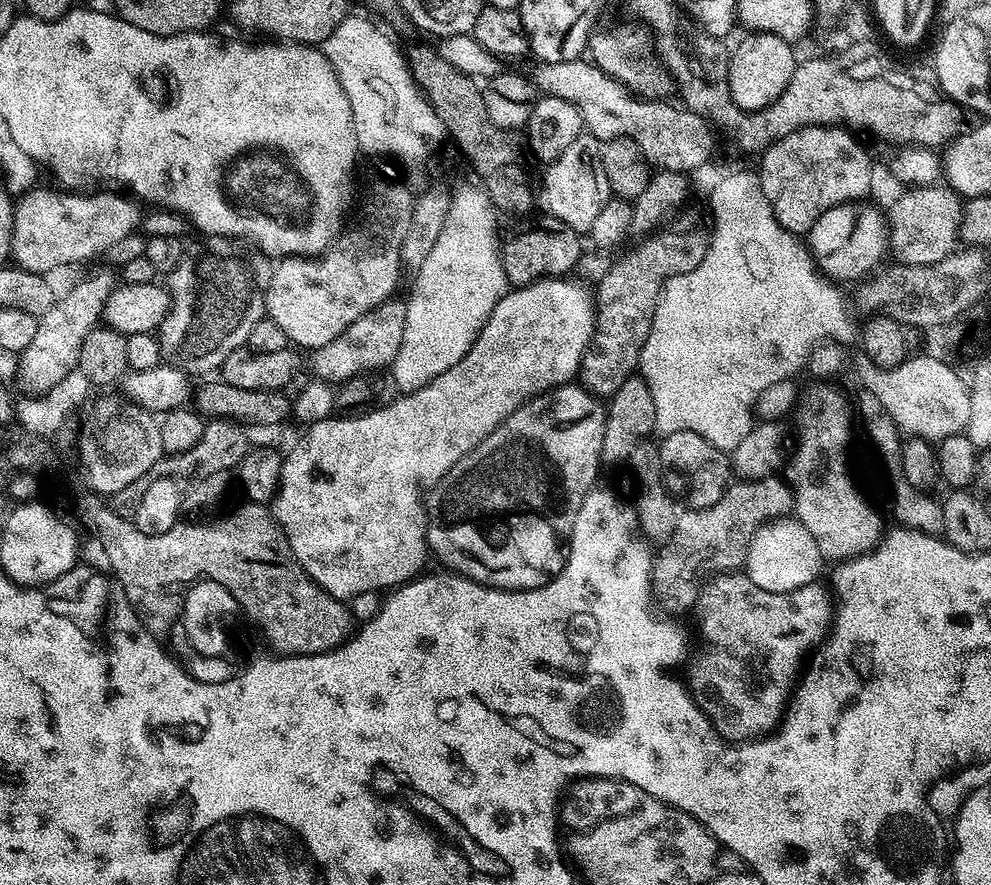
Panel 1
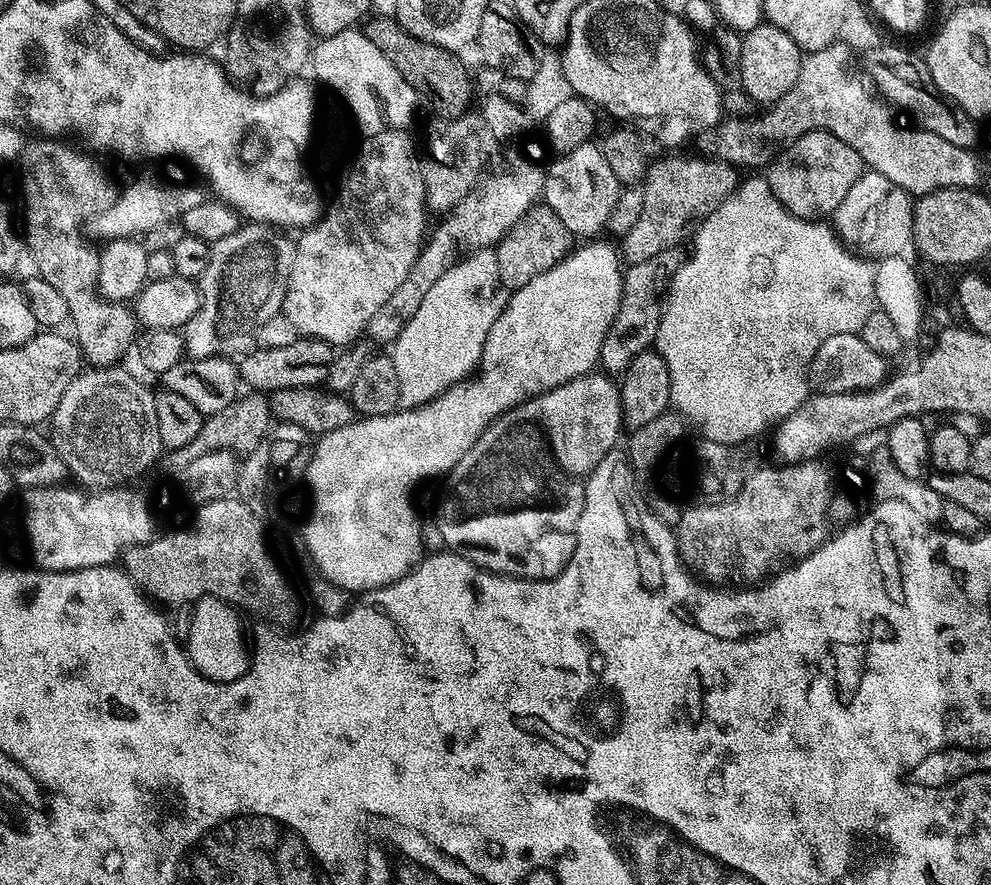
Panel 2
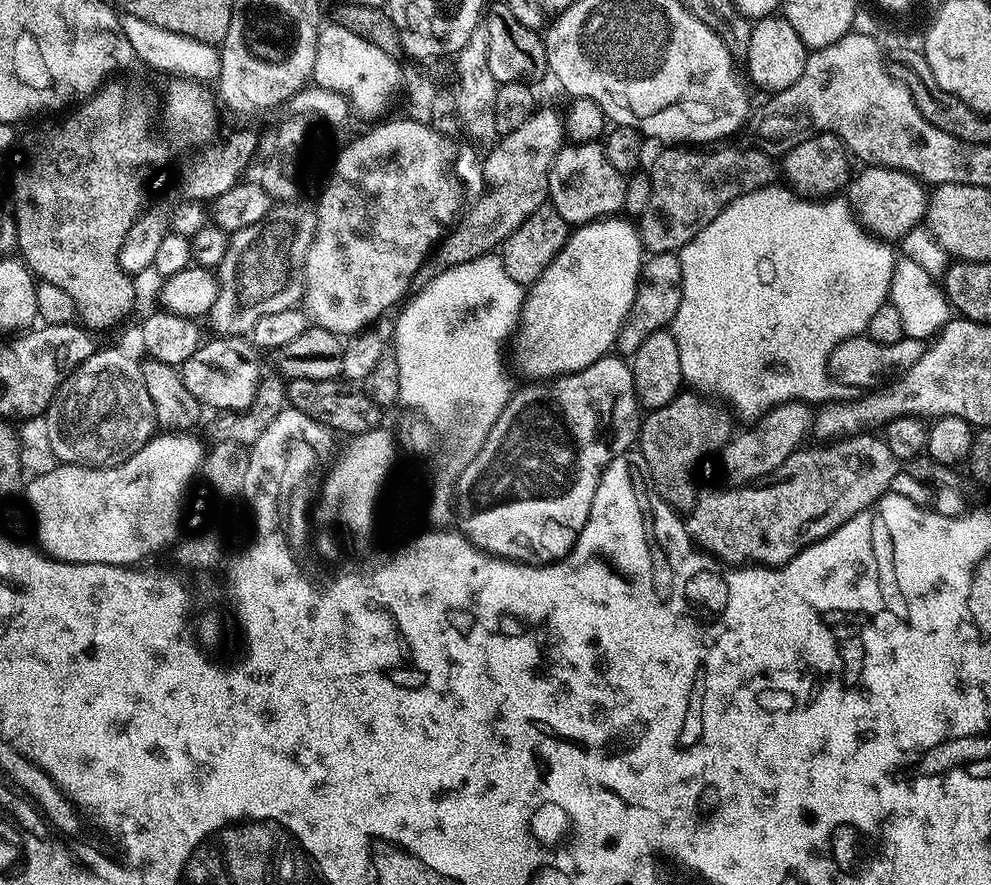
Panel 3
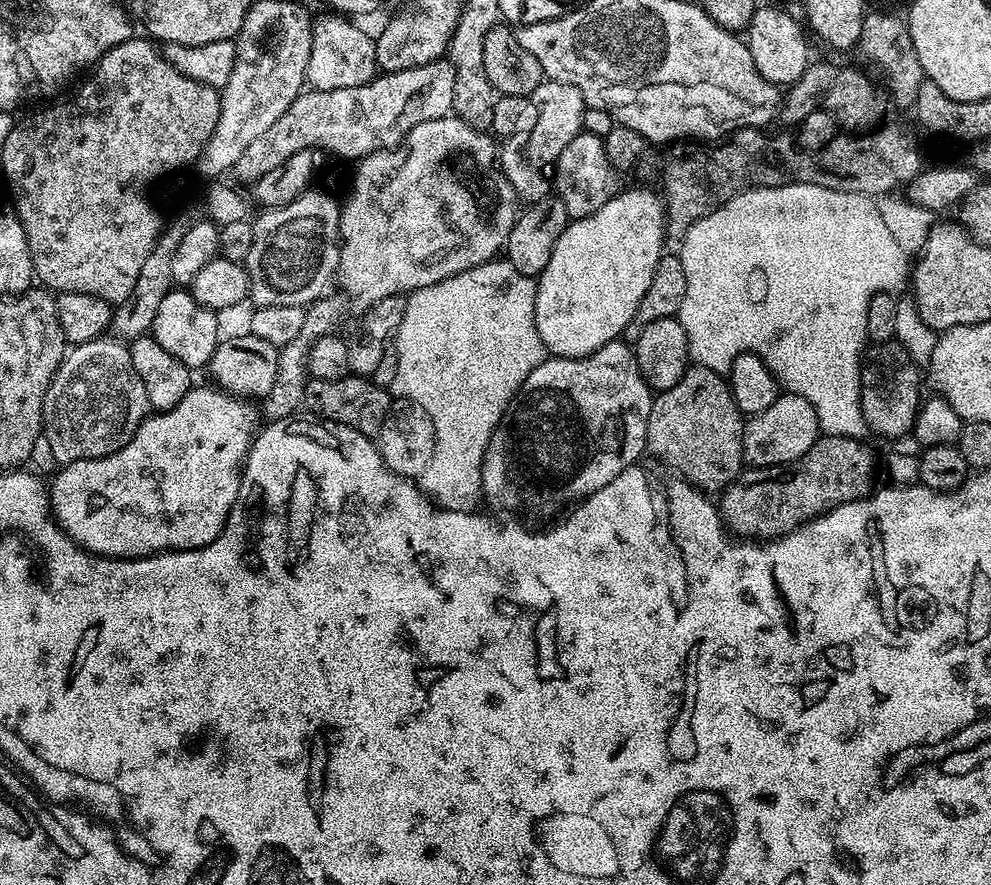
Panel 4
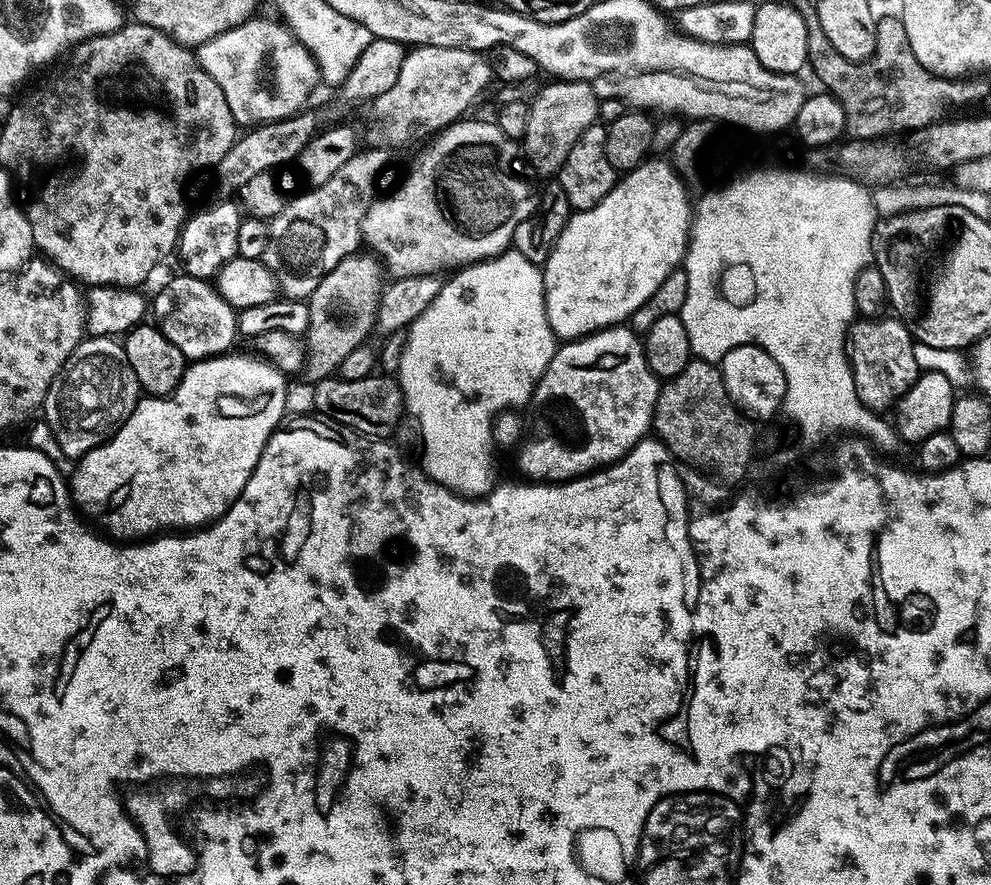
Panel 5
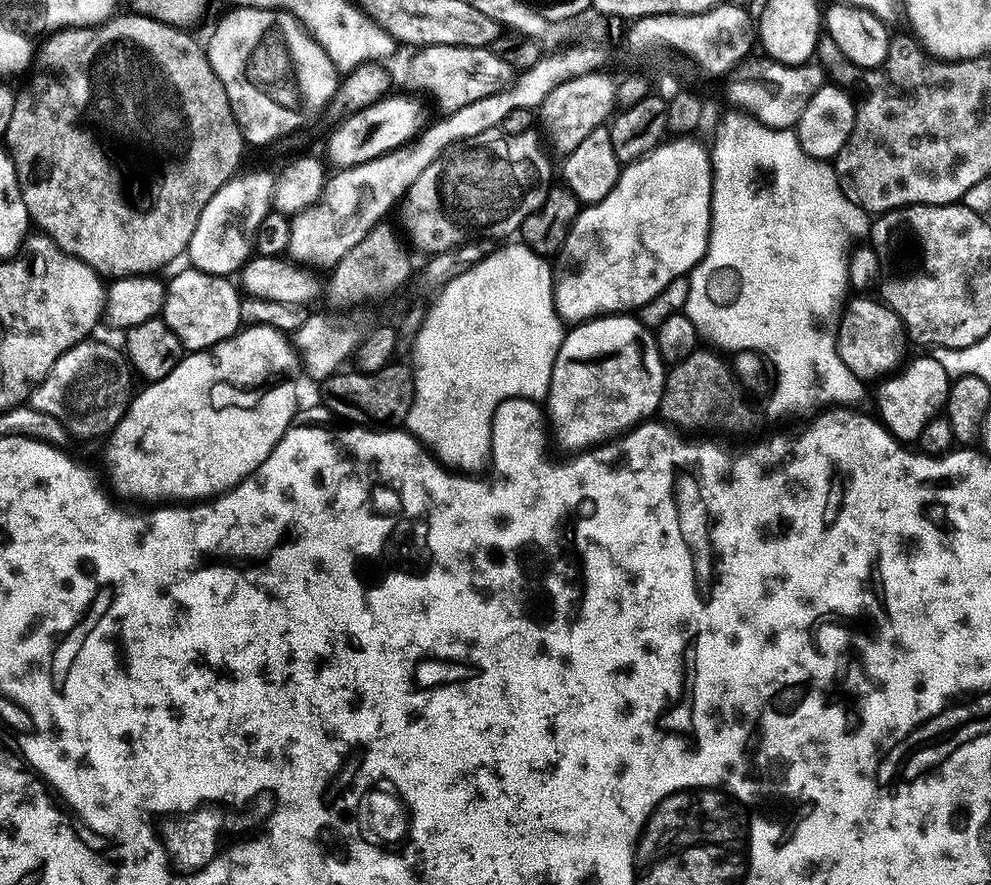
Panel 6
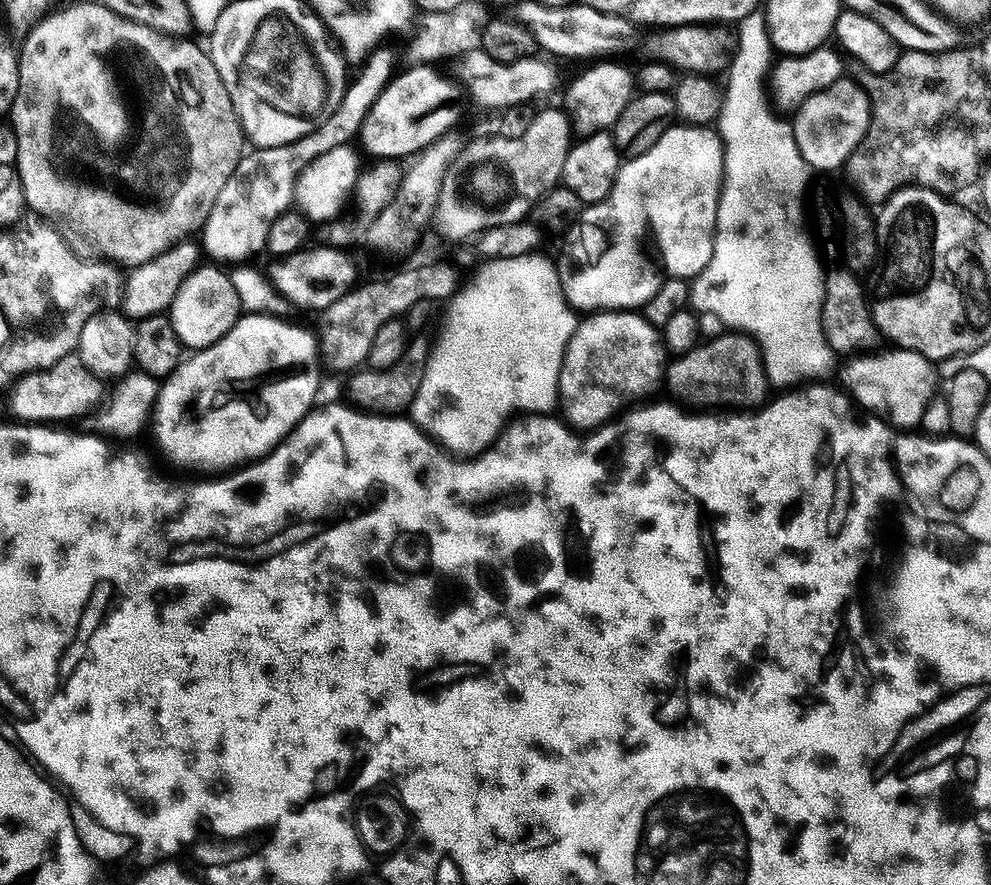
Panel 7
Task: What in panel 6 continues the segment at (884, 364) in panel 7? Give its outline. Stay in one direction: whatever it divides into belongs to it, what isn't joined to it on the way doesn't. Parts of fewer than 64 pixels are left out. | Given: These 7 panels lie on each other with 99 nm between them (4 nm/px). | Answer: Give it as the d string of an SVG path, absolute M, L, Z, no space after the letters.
M931 354L911 360L909 359L894 375L885 379L876 392L880 423L901 442L919 441L922 430L926 430L928 423L944 412L944 403L950 395L948 374Z

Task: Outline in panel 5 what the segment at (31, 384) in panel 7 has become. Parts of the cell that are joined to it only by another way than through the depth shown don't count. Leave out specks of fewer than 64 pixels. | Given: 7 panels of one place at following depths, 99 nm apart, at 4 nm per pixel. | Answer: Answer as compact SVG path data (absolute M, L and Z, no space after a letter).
M93 336L81 340L74 354L70 354L65 362L64 369L54 378L44 399L42 420L50 426L65 454L71 458L79 458L99 444L105 444L126 422L126 418L130 418L140 399L142 389L134 374L134 366L130 366L130 358L126 358L123 343L110 336Z

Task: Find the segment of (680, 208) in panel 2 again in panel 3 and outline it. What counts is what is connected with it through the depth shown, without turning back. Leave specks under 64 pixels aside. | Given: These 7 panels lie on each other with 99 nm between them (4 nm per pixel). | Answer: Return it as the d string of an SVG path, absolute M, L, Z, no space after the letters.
M668 146L656 156L656 161L648 168L651 178L649 205L640 217L638 227L640 240L651 255L677 253L692 241L728 204L733 204L742 194L773 187L778 180L778 164L759 146L752 148L728 148L712 157L708 150L696 146Z

